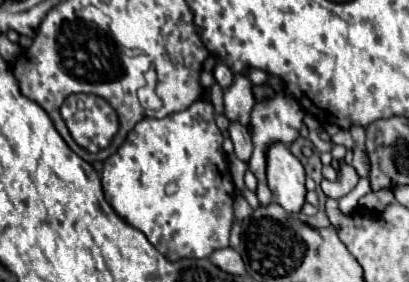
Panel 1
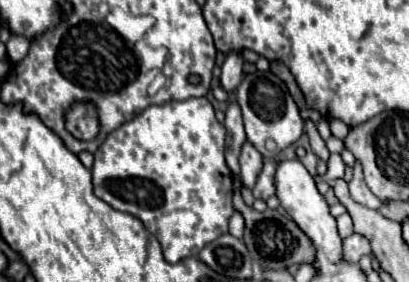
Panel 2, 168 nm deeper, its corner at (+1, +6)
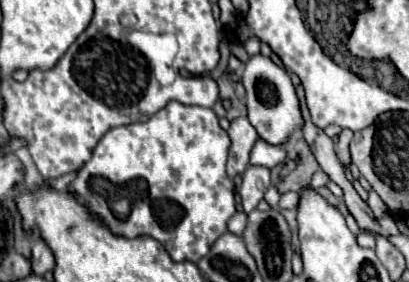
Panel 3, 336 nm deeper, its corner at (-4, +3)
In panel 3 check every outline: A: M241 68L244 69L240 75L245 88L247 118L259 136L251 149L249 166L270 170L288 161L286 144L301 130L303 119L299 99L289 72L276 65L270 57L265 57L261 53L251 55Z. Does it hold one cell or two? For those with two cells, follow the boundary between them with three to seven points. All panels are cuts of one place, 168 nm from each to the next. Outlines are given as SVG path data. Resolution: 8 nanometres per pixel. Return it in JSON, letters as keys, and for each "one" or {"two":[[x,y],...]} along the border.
{"A":{"two":[[259,137],[272,144],[283,143],[285,145]]}}

